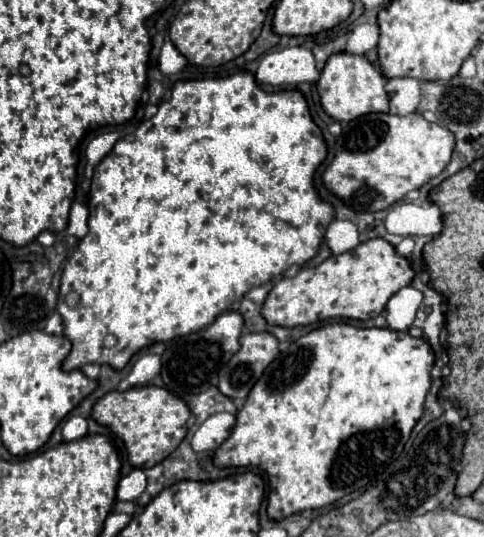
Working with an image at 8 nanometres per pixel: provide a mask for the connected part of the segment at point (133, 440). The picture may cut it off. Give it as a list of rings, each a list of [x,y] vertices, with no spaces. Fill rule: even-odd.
[[[141,386],[129,388],[125,392],[109,392],[93,406],[93,418],[109,426],[123,442],[129,452],[129,462],[135,468],[153,468],[161,460],[165,460],[185,438],[187,420],[191,418],[191,410],[187,404],[175,394],[167,392],[159,386]]]

